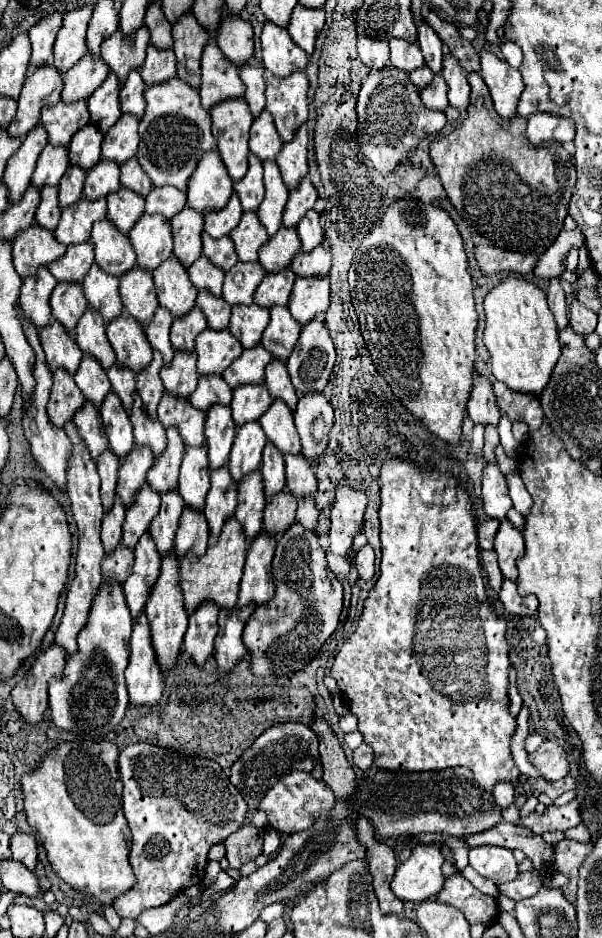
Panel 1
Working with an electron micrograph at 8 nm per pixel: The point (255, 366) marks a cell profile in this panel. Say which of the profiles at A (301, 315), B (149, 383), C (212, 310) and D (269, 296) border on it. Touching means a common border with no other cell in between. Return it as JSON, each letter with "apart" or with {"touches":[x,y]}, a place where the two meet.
{"A":"apart","B":"apart","C":"apart","D":"apart"}

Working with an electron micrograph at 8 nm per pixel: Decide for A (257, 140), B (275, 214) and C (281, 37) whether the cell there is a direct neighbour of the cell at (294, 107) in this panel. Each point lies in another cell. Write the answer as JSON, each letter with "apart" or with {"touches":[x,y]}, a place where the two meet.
{"A":{"touches":[274,125]},"B":"apart","C":{"touches":[285,76]}}

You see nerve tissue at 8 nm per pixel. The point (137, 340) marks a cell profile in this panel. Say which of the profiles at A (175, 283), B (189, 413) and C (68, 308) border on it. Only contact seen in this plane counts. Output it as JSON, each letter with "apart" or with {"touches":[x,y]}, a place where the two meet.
{"A":"apart","B":"apart","C":"apart"}

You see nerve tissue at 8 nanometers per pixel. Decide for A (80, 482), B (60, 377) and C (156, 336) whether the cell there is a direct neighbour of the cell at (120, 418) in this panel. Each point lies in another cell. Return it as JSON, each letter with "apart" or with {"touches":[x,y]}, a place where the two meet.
{"A":"apart","B":"apart","C":"apart"}

